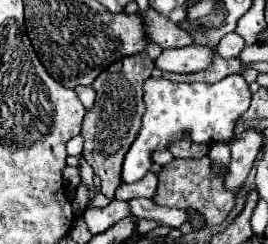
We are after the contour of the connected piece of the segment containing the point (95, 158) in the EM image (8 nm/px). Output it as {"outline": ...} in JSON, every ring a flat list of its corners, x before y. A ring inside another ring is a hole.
{"outline":[[137,53,121,59,121,65,123,67,117,69,105,69,93,81,93,89,97,91,97,97,95,97,95,105,85,113,83,129,81,129,81,135,85,139,83,157,93,167,95,175,99,175,101,193,109,201,115,199,115,191,123,185,121,163,141,129,141,117,145,111,141,85,155,69,155,61,147,53]]}

